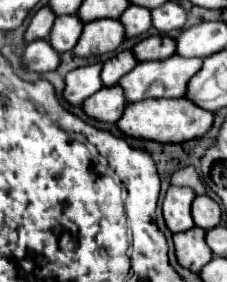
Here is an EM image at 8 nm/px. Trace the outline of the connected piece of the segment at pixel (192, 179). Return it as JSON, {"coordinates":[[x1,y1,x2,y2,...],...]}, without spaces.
{"coordinates":[[187,165,187,167,179,169,179,171,175,171,173,177,171,177,171,183,173,185,189,185,189,187,193,187,197,191,197,195,205,193,205,185,203,185,203,181,201,181,201,177,199,177,199,173,195,171,193,165]]}

